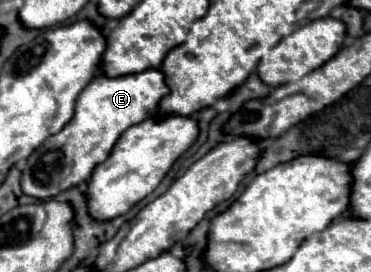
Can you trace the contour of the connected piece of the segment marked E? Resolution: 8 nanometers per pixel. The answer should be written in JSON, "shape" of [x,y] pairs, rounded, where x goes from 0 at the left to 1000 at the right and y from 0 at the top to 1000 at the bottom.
{"shape":[[[402,250],[369,272],[337,279],[283,279],[261,272],[218,338],[202,382],[202,426],[164,485],[132,500],[67,596],[67,654],[57,632],[57,691],[89,728],[137,728],[159,706],[224,676],[261,603],[283,596],[305,559],[321,500],[358,456],[418,419],[429,404],[434,360],[450,346],[445,272],[429,250]]]}

